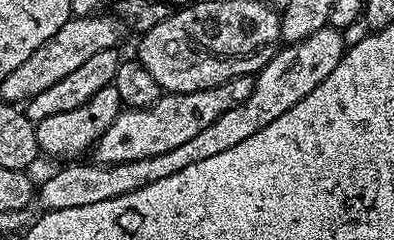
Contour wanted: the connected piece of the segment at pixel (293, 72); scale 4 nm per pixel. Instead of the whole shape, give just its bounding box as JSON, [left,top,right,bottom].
[35,25,347,212]

